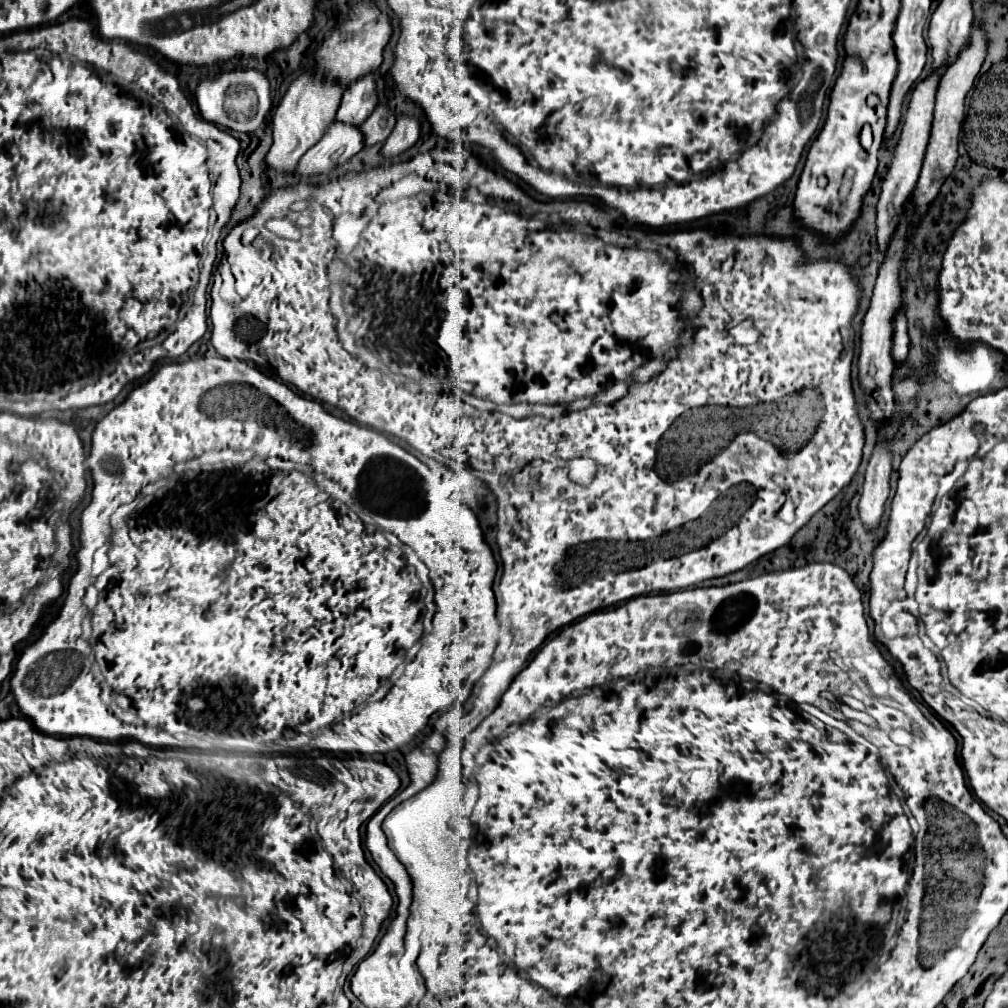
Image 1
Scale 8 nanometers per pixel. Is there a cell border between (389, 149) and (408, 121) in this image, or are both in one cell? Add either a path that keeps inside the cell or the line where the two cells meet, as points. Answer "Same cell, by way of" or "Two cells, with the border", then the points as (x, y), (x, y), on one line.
Same cell, by way of (401, 128)

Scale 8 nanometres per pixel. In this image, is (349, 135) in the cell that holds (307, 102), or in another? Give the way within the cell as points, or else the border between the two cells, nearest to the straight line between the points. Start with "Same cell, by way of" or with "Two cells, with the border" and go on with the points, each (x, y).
Two cells, with the border (295, 173), (300, 158), (323, 138), (326, 130), (334, 121)

